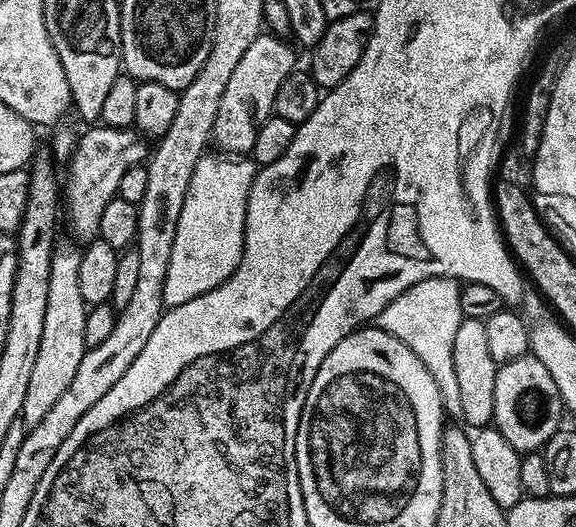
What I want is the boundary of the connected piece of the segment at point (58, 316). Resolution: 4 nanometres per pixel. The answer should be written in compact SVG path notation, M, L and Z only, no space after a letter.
M59 252L53 257L49 271L48 302L44 313L43 334L31 378L28 379L27 394L24 395L20 414L27 428L40 423L40 419L47 415L49 408L67 390L86 350L83 333L88 306L80 293L79 259L80 255L77 252Z

